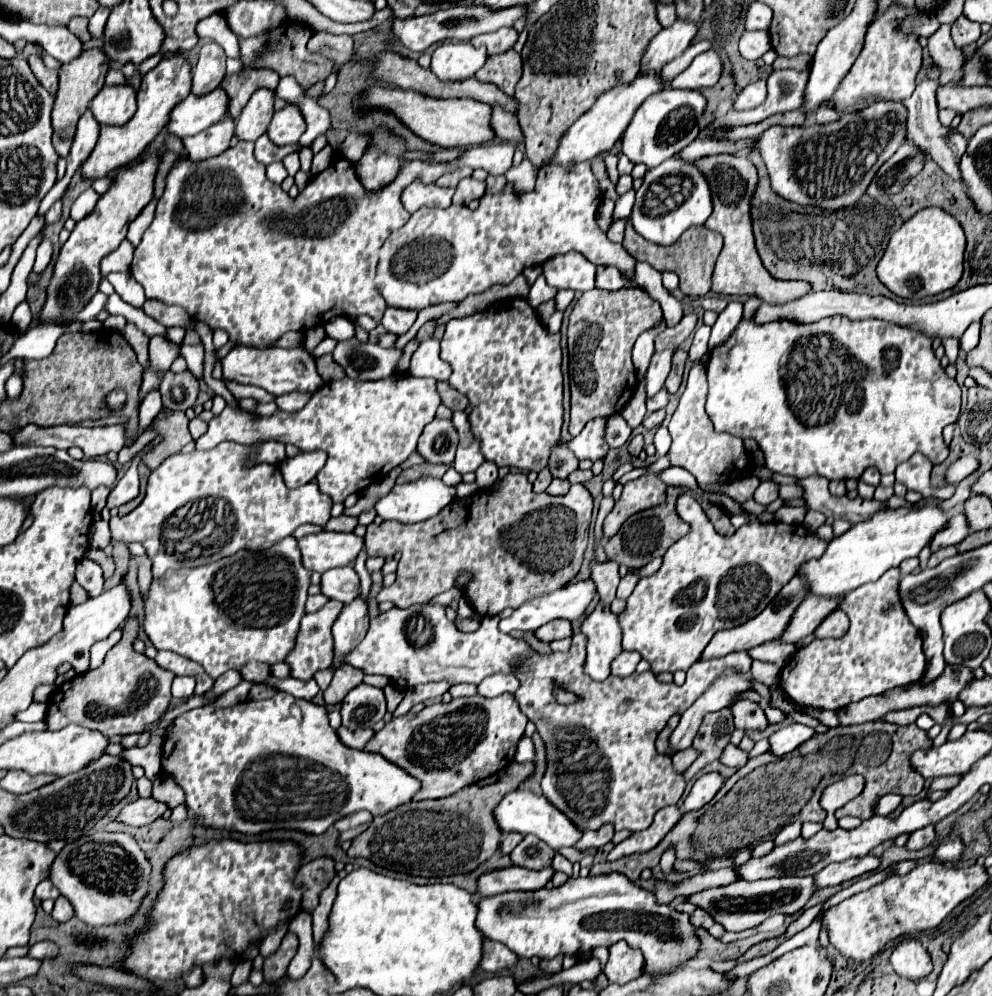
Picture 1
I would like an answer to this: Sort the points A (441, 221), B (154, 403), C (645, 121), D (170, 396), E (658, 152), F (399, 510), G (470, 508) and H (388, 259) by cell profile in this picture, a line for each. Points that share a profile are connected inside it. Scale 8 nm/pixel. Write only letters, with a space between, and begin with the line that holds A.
A H
B
C E
D
F
G

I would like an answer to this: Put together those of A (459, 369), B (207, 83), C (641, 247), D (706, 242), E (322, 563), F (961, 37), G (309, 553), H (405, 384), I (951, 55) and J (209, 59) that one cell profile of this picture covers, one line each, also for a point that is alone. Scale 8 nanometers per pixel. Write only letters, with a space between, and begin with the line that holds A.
A
B J
C D
E G
F
H
I

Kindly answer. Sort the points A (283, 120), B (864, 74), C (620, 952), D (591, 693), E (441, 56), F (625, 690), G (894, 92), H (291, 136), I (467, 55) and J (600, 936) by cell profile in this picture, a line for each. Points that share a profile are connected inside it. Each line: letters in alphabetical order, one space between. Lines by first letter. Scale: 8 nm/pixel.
A H
B G
C
D F
E I
J

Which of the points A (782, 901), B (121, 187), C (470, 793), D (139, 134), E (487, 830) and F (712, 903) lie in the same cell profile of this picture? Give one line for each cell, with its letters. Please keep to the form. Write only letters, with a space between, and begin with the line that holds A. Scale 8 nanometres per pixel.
A F
B
C E
D

